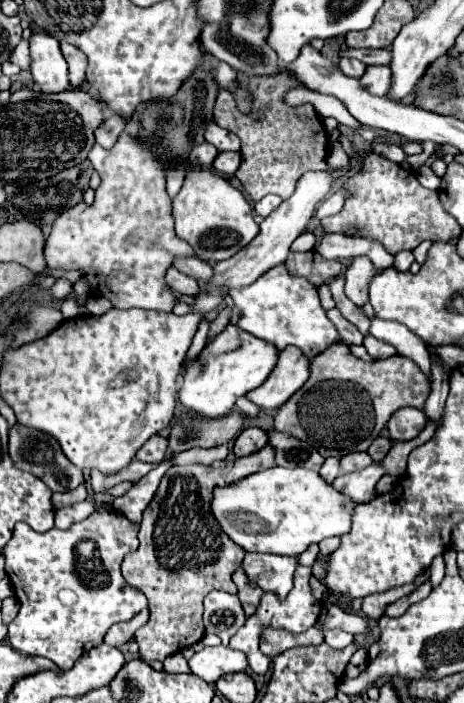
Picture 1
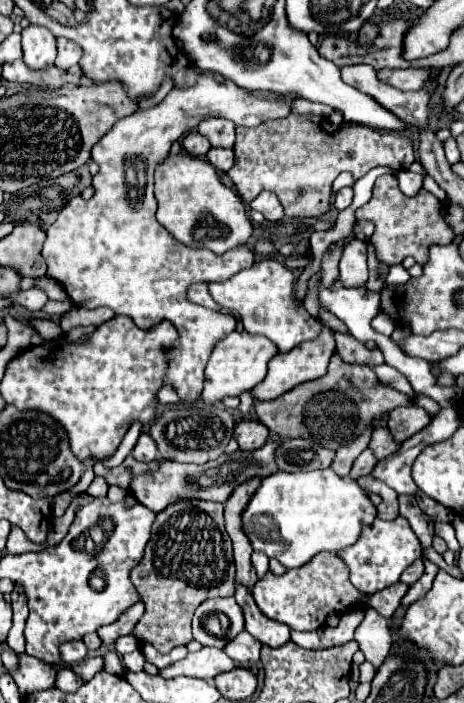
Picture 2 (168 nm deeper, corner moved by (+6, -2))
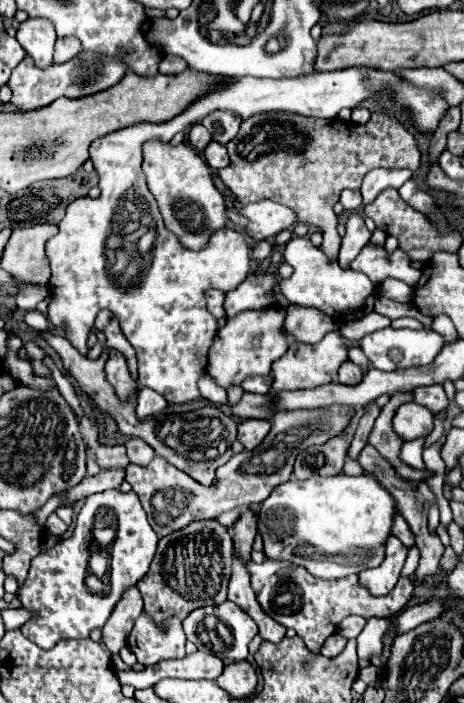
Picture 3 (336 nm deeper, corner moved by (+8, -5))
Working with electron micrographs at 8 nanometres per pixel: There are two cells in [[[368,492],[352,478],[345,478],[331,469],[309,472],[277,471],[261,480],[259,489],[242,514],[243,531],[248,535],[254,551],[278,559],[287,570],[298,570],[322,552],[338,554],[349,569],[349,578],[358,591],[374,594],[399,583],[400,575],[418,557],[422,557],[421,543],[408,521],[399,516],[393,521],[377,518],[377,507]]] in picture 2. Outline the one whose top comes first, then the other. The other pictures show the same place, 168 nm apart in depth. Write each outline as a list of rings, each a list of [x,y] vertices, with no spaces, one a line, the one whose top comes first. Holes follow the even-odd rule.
[[[331,468],[309,472],[278,470],[277,473],[261,480],[259,489],[250,499],[242,514],[243,531],[248,535],[254,551],[278,559],[287,570],[298,570],[322,552],[337,554],[348,547],[353,547],[361,538],[364,527],[373,526],[378,511],[368,494],[356,480],[337,475]]]
[[[399,516],[393,521],[377,518],[372,527],[365,526],[361,538],[353,547],[337,553],[349,569],[349,578],[358,591],[374,594],[399,583],[400,575],[418,557],[422,557],[421,543],[410,528],[408,521]]]

